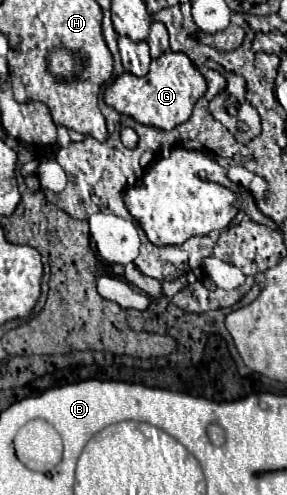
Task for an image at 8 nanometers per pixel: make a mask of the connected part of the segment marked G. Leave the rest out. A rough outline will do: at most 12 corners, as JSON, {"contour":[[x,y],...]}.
{"contour":[[166,51],[146,77],[122,73],[104,103],[170,131],[190,119],[206,79]]}

